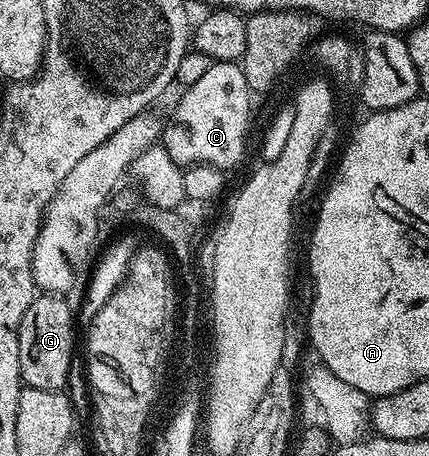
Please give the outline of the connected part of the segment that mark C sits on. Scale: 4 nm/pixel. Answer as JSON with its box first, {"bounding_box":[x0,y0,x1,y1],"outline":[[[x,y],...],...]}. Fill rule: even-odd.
{"bounding_box":[161,61,253,171],"outline":[[[216,61],[182,93],[183,98],[175,105],[175,118],[166,122],[161,145],[180,167],[210,165],[220,171],[233,168],[247,149],[247,124],[253,118],[250,91],[240,66],[233,61]]]}

